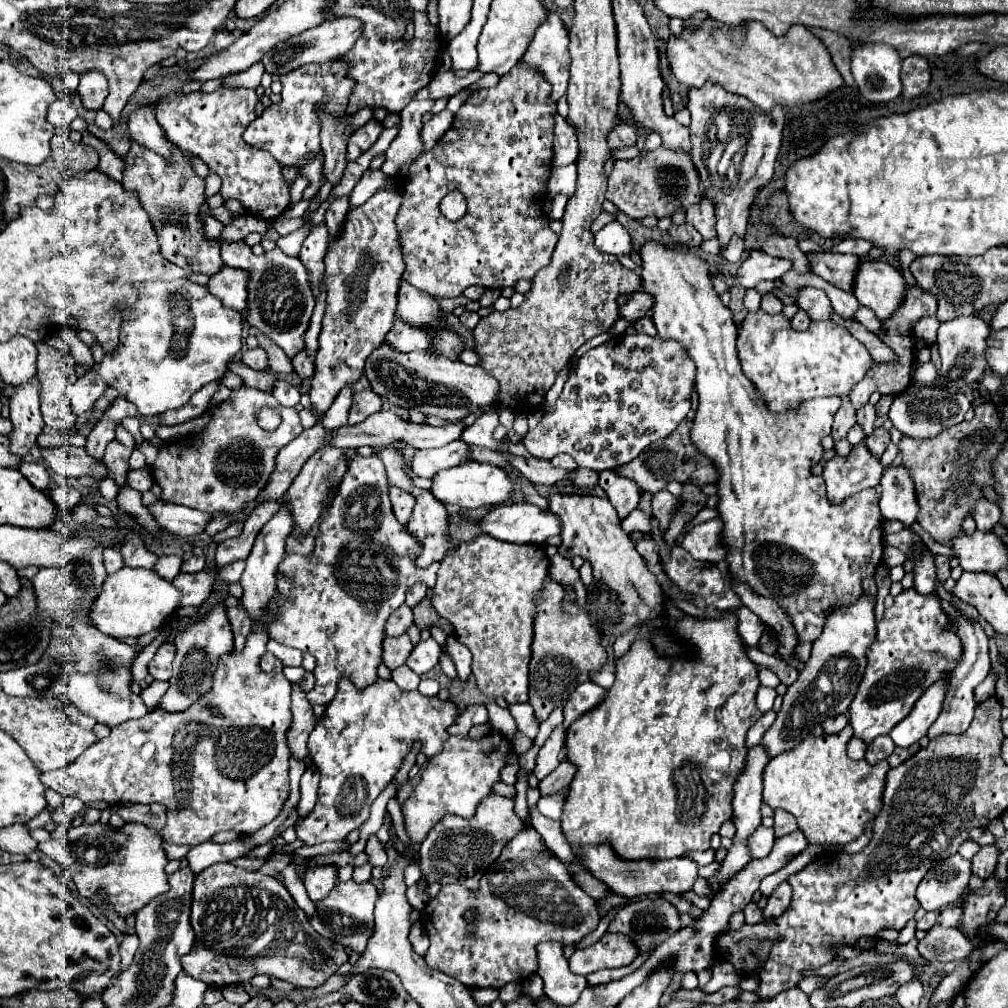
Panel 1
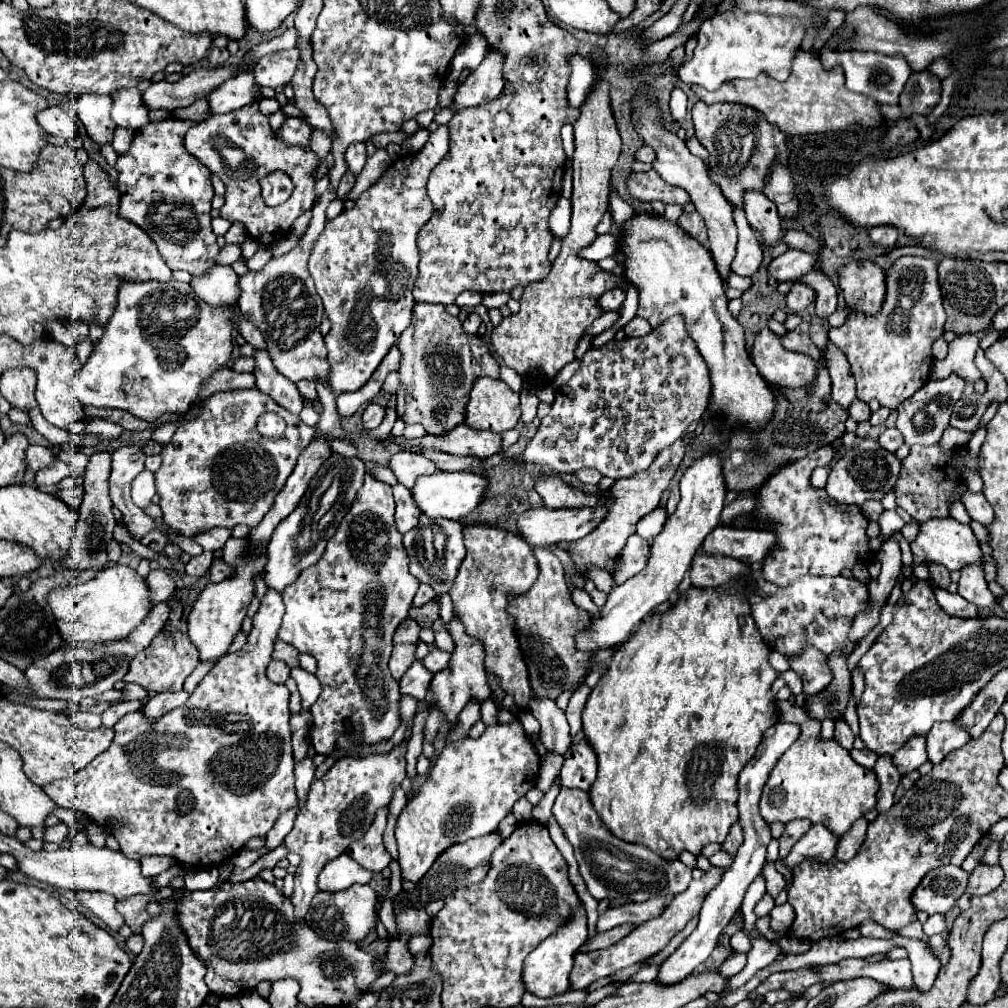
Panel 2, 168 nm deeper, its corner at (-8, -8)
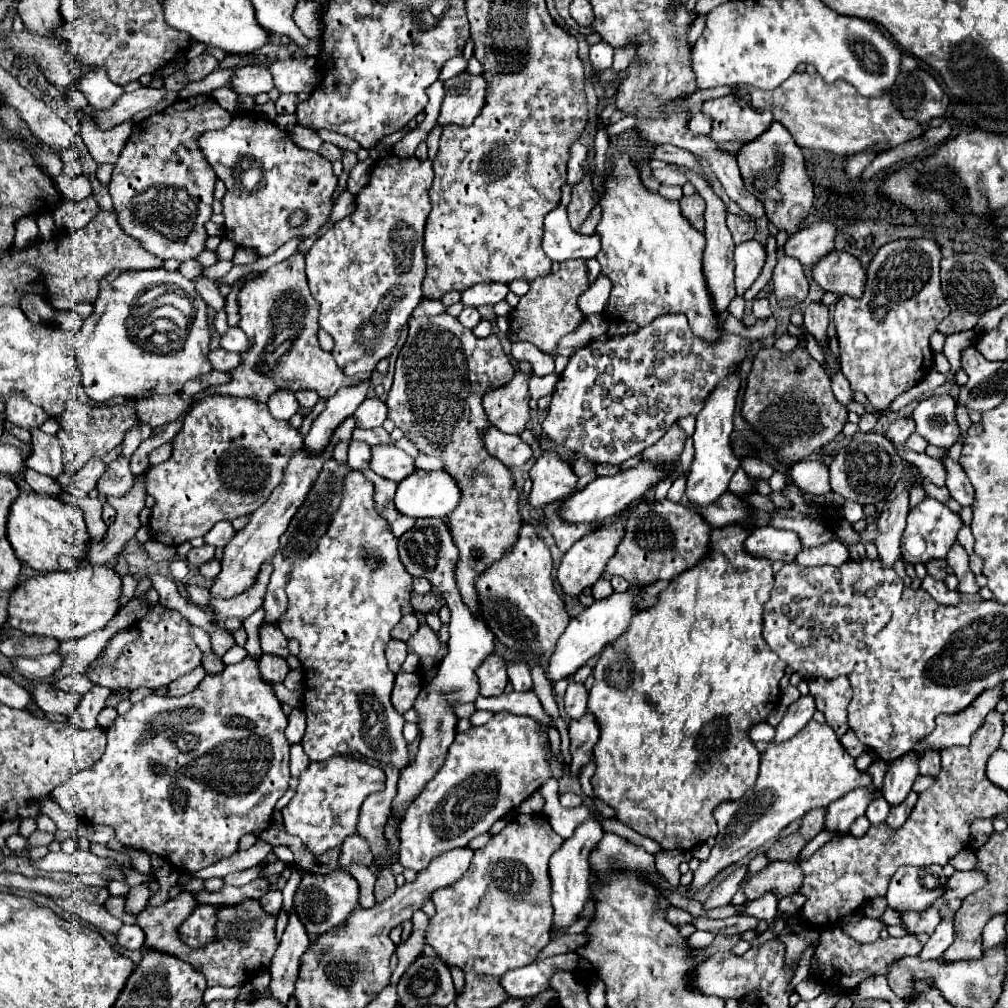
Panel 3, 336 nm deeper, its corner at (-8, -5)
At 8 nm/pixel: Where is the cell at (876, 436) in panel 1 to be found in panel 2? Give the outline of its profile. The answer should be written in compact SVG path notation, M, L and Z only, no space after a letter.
M892 427L892 429L886 429L886 431L878 437L878 443L880 443L886 451L894 453L904 441L902 441L902 433L898 433L898 429Z

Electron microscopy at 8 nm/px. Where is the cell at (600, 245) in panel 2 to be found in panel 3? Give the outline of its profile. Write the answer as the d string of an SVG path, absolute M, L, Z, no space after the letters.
M554 208L544 220L544 242L542 248L552 262L566 262L574 258L594 258L600 250L598 236L576 234L566 218L566 208Z

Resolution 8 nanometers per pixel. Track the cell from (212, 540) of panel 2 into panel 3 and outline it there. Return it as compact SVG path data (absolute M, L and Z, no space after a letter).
M224 520L224 522L216 522L216 526L204 536L204 540L210 546L224 548L234 538L234 534L236 534L236 530L232 528L232 524L228 520Z

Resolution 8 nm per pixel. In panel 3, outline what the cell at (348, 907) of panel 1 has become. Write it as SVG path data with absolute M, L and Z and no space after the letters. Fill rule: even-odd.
M334 870L330 874L304 874L294 894L294 910L298 912L310 938L340 926L356 906L358 906L358 882L346 870ZM306 902L310 904L308 908Z

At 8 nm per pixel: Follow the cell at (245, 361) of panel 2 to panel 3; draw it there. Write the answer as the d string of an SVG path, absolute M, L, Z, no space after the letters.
M222 348L212 350L206 358L210 360L212 368L214 368L214 370L220 370L220 372L228 372L228 370L232 370L234 366L240 366L240 362L242 362L242 360L240 360L240 354L236 354L236 352L226 352L226 350L222 350Z

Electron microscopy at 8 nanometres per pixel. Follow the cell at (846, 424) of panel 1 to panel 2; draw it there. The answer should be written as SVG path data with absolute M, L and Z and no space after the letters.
M832 343L828 345L826 359L830 361L828 373L832 379L832 399L848 411L852 401L856 399L856 383L854 383L854 377L850 371L850 363L844 357L844 353L838 347L834 347Z

